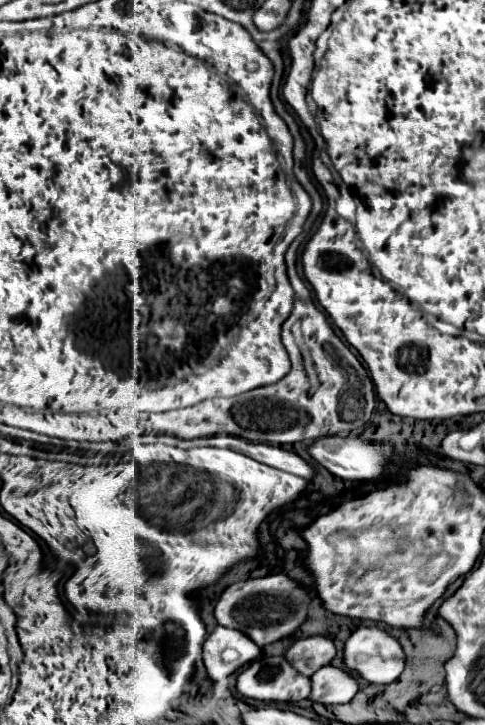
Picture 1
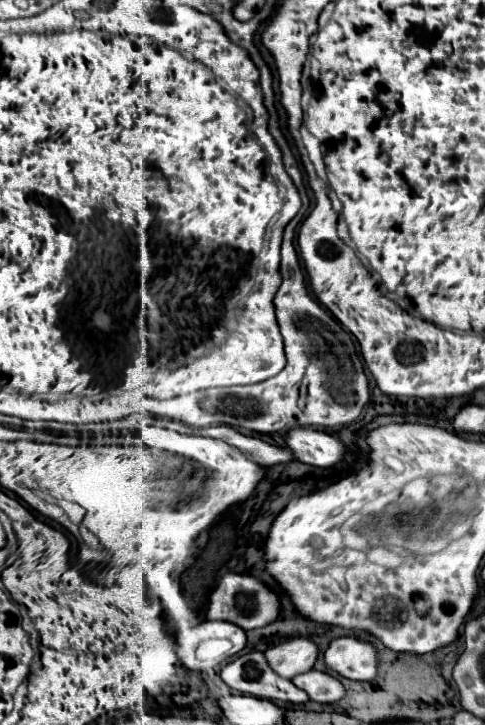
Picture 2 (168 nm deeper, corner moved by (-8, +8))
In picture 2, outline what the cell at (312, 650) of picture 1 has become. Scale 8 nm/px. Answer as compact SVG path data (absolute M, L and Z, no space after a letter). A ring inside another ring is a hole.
M295 637L267 649L263 655L279 677L293 679L295 675L313 669L317 661L317 645L305 637Z

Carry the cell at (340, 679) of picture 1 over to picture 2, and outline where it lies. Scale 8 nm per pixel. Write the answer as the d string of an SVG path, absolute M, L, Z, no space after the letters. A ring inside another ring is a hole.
M315 669L303 675L297 675L293 683L301 687L309 695L311 701L317 701L317 703L335 703L345 695L343 685L335 677L331 677L329 673L315 671Z

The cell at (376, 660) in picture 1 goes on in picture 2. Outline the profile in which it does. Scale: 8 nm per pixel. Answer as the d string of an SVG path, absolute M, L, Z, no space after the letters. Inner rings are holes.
M353 637L333 639L323 653L323 661L329 669L345 679L371 681L377 675L377 653L367 641L357 641Z

